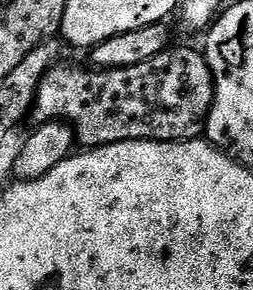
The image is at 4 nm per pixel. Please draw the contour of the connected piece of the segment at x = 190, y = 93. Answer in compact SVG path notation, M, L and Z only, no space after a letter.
M176 46L152 56L152 60L144 60L144 64L132 64L132 68L85 70L82 66L53 66L42 77L34 96L33 121L69 122L77 145L87 150L121 142L201 139L214 99L214 77L201 49Z

